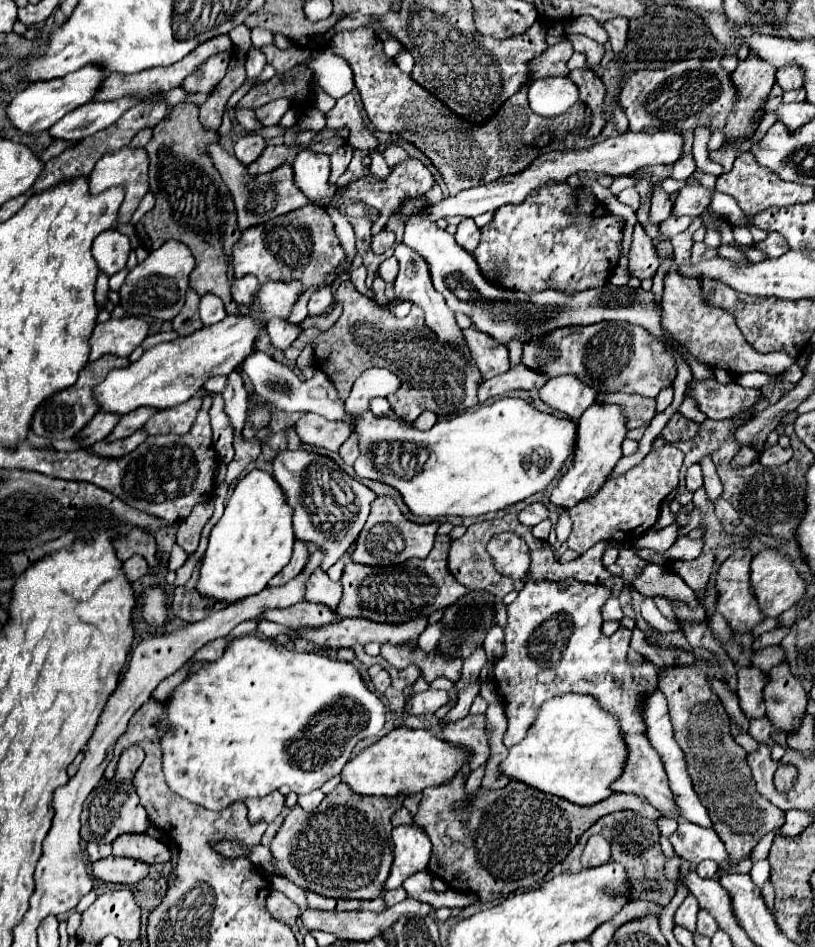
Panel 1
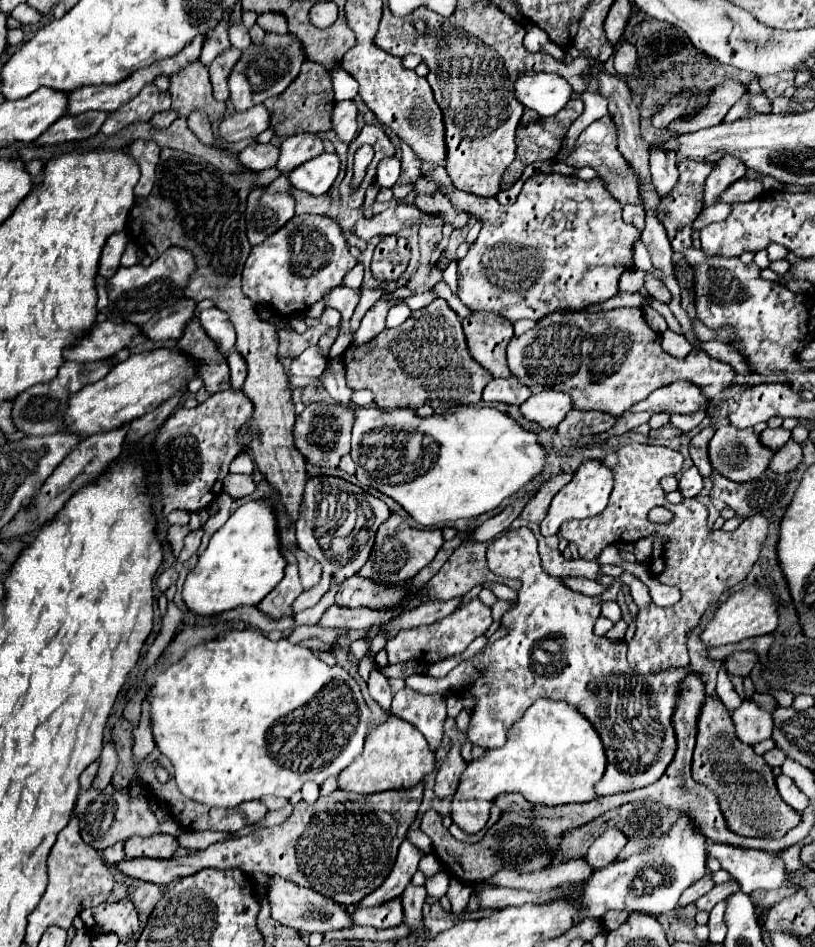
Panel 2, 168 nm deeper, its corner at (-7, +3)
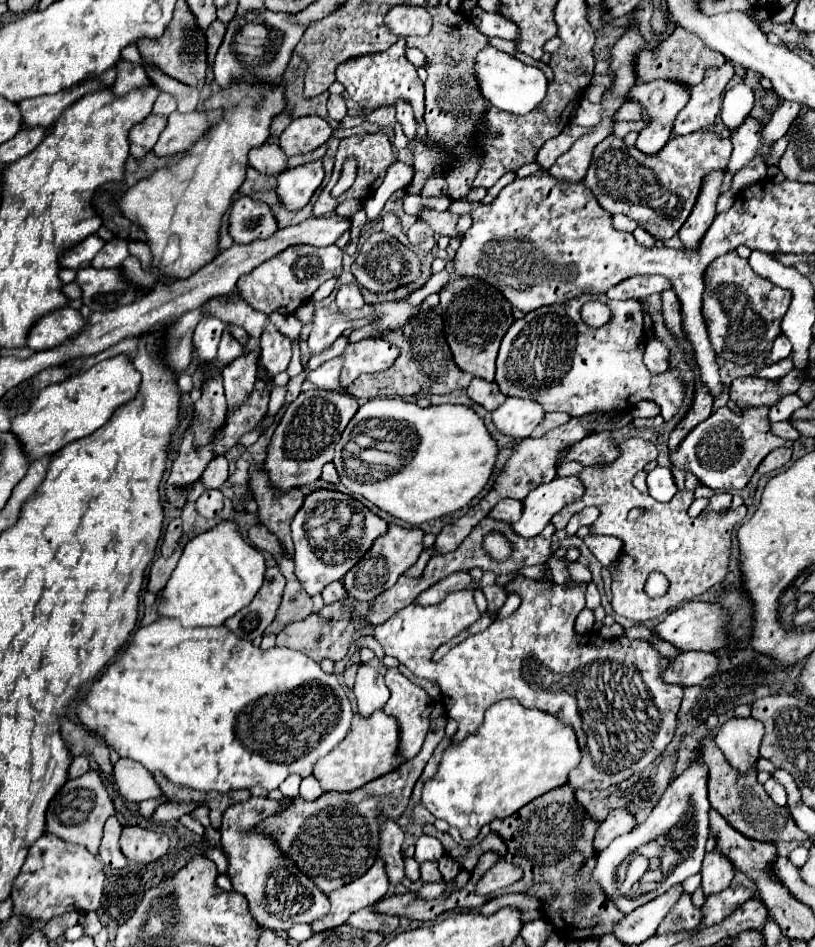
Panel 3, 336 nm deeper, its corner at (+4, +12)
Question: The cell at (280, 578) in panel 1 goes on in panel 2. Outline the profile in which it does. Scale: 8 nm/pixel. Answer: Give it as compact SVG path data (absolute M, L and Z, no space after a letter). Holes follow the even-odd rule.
M297 563L285 567L285 577L281 583L259 603L259 611L265 613L271 621L279 621L281 617L293 617L293 601L301 595L303 587L297 573Z

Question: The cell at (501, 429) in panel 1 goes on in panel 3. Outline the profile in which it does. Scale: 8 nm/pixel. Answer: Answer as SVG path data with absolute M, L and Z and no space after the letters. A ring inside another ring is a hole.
M378 398L364 402L354 414L354 420L350 420L350 426L342 432L334 464L340 482L348 490L362 494L394 518L400 518L412 526L420 526L422 522L448 516L470 504L472 498L476 498L492 478L496 458L498 442L492 438L484 420L476 414L474 408L462 404L420 408L414 402L402 398ZM384 428L388 428L388 432L380 438L380 430ZM366 452L372 452L374 458L366 460Z

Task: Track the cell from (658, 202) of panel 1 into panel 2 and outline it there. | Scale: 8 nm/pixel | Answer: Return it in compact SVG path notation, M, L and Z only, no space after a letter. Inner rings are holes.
M653 149L653 155L649 159L649 171L653 177L653 185L659 195L665 195L673 189L677 183L677 159L673 151L665 149Z

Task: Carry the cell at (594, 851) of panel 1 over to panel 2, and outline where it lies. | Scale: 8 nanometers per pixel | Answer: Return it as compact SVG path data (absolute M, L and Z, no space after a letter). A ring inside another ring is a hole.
M609 829L605 831L591 847L585 857L591 869L601 869L613 863L619 855L619 851L627 845L627 837L619 829Z

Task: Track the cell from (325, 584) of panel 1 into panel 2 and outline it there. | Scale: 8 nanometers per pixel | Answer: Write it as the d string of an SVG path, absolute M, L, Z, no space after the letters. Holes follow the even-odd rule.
M295 549L295 557L297 557L297 565L299 565L299 577L305 589L311 589L313 585L317 585L317 581L321 579L321 565L317 565L317 561L313 561L313 557L309 557L305 551Z

